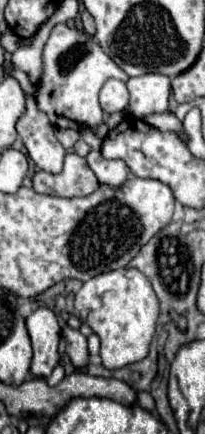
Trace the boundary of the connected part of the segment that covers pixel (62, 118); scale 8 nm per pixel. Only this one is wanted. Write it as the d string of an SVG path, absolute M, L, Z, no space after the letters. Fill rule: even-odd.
M58 23L44 45L44 75L36 91L36 103L54 127L72 127L78 131L96 129L102 123L98 93L112 77L128 81L128 75L102 51L94 37L78 31L76 27L68 27L66 23Z

